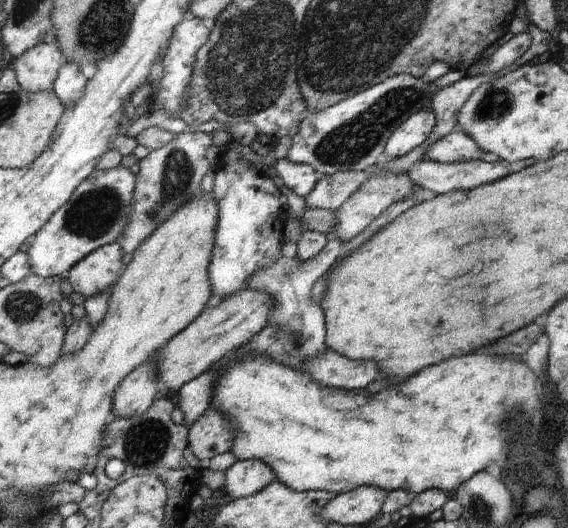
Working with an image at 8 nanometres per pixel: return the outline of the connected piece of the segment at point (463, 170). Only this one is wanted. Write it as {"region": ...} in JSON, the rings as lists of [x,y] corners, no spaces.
{"region":[[[468,160],[458,163],[438,163],[437,161],[421,161],[415,171],[407,172],[408,177],[415,185],[422,186],[428,191],[433,191],[436,195],[447,194],[451,191],[472,191],[477,186],[499,180],[511,172],[517,172],[525,166],[531,166],[531,160],[523,160],[517,164],[504,164],[501,160],[494,160],[493,162],[485,162],[482,160]]]}

